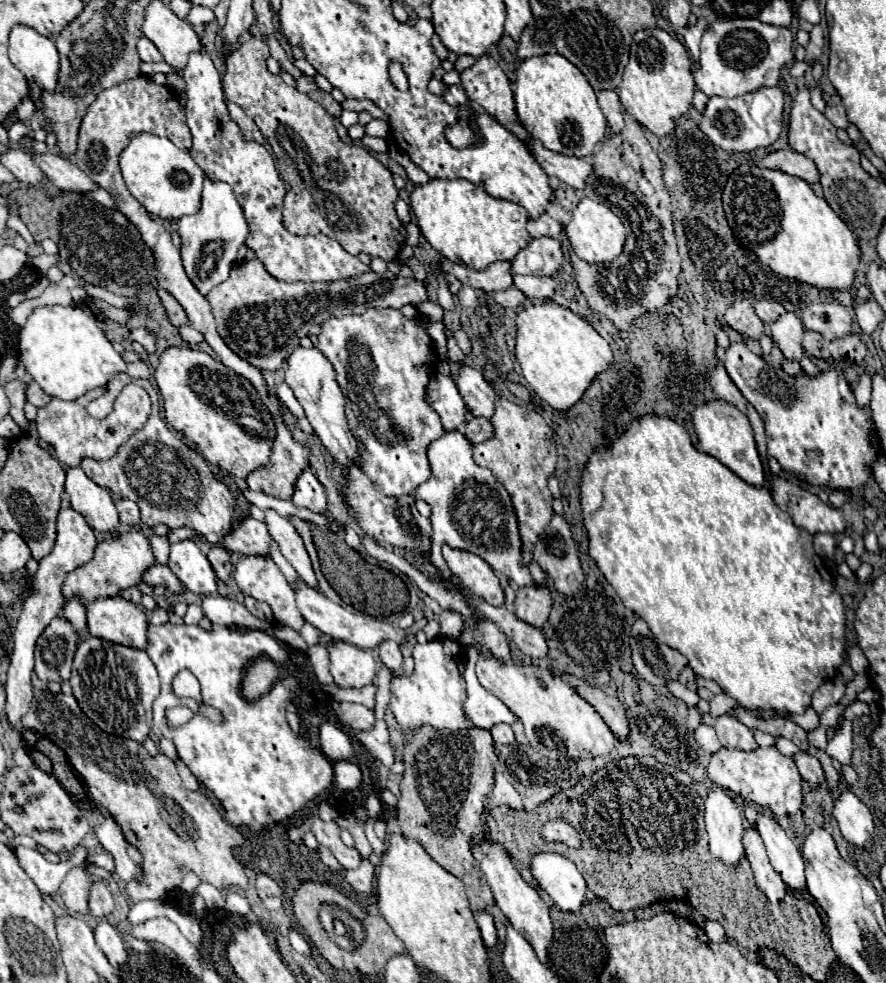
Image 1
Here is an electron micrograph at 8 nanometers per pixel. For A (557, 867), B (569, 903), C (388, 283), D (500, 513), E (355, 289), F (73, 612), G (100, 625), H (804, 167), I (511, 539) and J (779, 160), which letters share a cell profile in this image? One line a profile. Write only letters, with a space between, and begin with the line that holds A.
A B
C E
D I
F
G
H J

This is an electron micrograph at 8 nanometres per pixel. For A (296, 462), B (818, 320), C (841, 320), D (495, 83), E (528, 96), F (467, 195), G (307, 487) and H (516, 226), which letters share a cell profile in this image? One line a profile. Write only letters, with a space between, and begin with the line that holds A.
A
B C
D
E
F H
G

